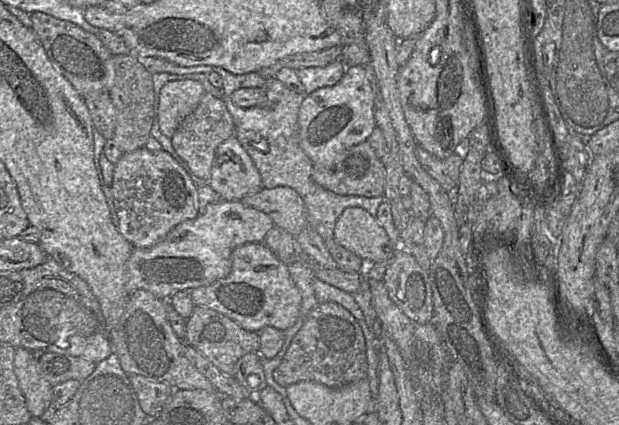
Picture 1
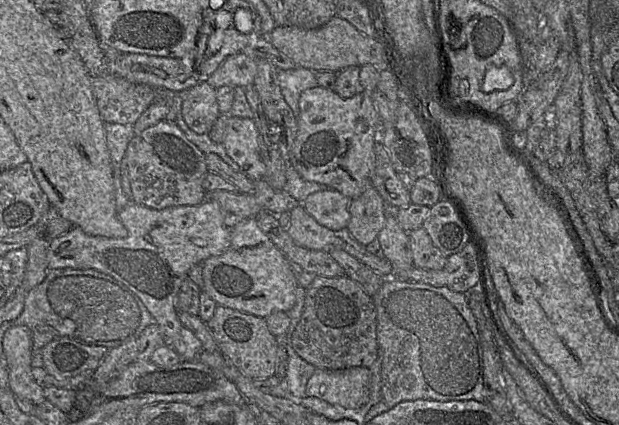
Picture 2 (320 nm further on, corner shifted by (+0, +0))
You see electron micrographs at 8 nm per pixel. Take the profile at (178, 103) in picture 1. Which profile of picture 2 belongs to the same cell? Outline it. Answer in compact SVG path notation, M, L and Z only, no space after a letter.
M206 81L186 89L181 114L191 130L197 134L208 133L221 114L216 89Z

